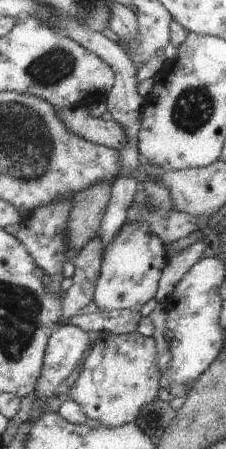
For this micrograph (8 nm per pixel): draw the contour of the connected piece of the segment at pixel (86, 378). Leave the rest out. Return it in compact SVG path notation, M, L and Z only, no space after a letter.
M101 332L69 397L81 406L87 417L97 419L102 425L112 428L124 426L135 423L144 407L157 399L161 377L167 375L159 370L157 347L152 336L143 336L138 332Z

